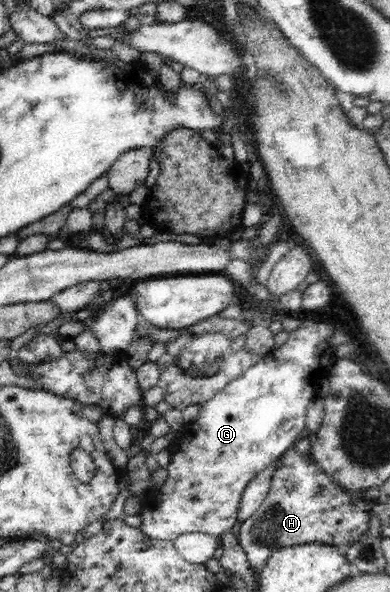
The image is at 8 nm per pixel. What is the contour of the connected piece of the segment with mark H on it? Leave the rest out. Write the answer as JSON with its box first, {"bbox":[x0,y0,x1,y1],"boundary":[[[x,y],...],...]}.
{"bbox":[237,446,373,572],"boundary":[[[292,446],[277,461],[270,489],[256,513],[237,527],[239,543],[244,550],[247,567],[251,571],[259,572],[270,559],[272,552],[279,551],[280,548],[294,548],[299,545],[328,546],[346,555],[351,545],[358,544],[369,536],[368,522],[373,511],[372,507],[372,501],[351,497],[348,492],[339,488],[328,474],[324,474],[320,467],[317,467],[311,453],[301,455],[296,451],[295,446]]]}

